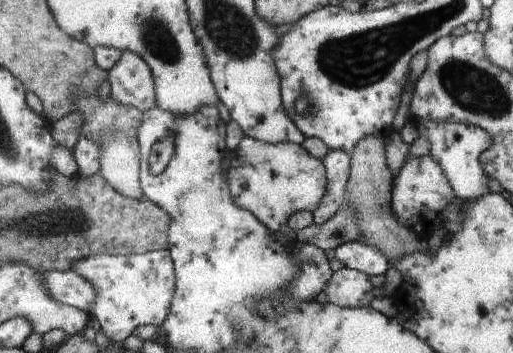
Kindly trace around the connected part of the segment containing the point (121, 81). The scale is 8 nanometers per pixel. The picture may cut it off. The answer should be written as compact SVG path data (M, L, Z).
M123 51L119 62L108 72L111 96L117 103L131 105L143 113L149 109L157 108L154 78L147 63L131 51Z

